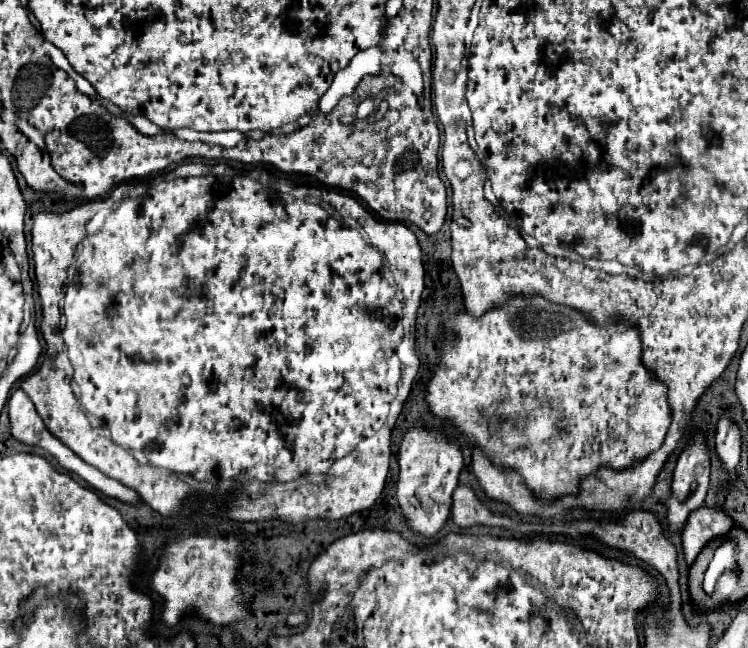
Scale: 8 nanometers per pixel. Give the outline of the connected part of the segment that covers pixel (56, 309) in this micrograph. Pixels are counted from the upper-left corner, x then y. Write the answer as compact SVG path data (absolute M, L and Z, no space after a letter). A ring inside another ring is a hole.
M254 170L254 172L252 172L252 176L254 176L254 178L258 178L258 180L264 180L264 182L268 182L268 184L272 184L272 186L274 186L274 188L278 188L278 190L280 190L280 192L284 192L284 196L274 196L274 194L272 194L272 192L270 192L270 190L268 190L268 188L262 188L262 186L260 186L260 182L256 182L256 180L252 180L252 178L246 178L246 176L236 176L236 178L232 178L232 180L230 180L230 182L222 182L222 180L218 180L218 178L212 178L212 176L200 176L200 178L178 178L178 180L170 180L170 182L166 182L166 180L164 180L164 182L160 182L160 184L154 184L154 186L150 186L150 190L148 190L148 196L144 196L144 198L138 198L138 200L124 200L124 202L121 202L121 201L122 201L122 200L123 200L123 199L125 199L125 198L127 198L127 196L126 196L126 195L127 195L127 192L128 192L128 187L127 187L127 185L126 185L126 184L124 184L124 183L123 183L123 184L120 184L120 185L118 185L118 186L117 186L117 187L116 187L116 188L115 188L115 189L114 189L114 190L113 190L113 191L112 191L112 193L111 193L111 196L110 196L110 198L108 198L108 199L107 199L107 200L95 200L95 201L91 201L91 202L85 202L85 203L82 203L82 206L76 206L76 208L74 208L74 210L70 210L70 212L64 212L64 214L52 214L52 212L44 212L44 214L38 214L38 216L36 216L36 218L34 218L34 228L32 228L32 254L34 254L34 274L36 274L36 282L38 282L38 294L40 294L40 300L42 300L42 324L40 324L40 330L42 330L42 332L44 332L44 334L42 334L42 336L44 336L44 340L46 340L46 346L48 346L48 348L46 348L46 354L44 354L44 360L42 360L42 366L40 366L40 368L38 368L38 370L36 370L36 372L32 372L32 374L30 374L30 376L26 376L26 378L22 378L22 384L20 384L20 388L22 388L22 390L24 390L24 392L26 392L26 394L28 394L28 396L30 396L30 400L32 400L32 402L34 402L34 406L36 406L36 410L38 410L38 414L40 414L40 418L42 418L42 420L44 420L44 424L46 424L46 428L48 428L48 432L50 432L50 434L54 434L54 436L56 436L56 438L58 438L58 440L60 440L60 442L62 442L62 444L66 444L66 446L68 446L68 448L70 448L70 450L72 450L72 452L74 452L74 454L78 454L78 456L80 456L80 458L82 458L82 460L84 460L84 462L86 462L86 464L90 464L90 466L94 466L94 468L98 468L98 470L100 470L100 472L102 472L102 474L106 474L106 476L108 476L108 478L114 478L114 480L118 480L118 482L122 482L122 484L124 484L124 486L128 486L128 488L132 488L132 490L134 490L134 492L138 492L138 496L140 496L140 498L142 498L142 500L144 500L144 502L146 502L146 504L148 504L148 506L150 506L150 508L154 508L154 510L156 510L156 512L160 512L160 514L164 514L164 516L176 516L176 514L180 514L180 512L182 512L182 510L184 510L184 504L186 504L186 498L188 498L188 496L190 496L190 494L192 494L192 492L194 492L194 491L196 491L196 490L200 490L200 489L201 489L201 487L202 487L202 489L203 489L203 488L204 488L204 486L205 486L205 484L207 484L207 492L209 492L209 491L211 491L211 490L214 490L214 491L216 491L216 493L217 493L217 494L218 494L218 493L219 493L219 492L226 492L226 493L230 493L230 492L231 492L231 490L233 490L233 489L236 489L236 492L237 492L237 491L238 491L238 496L230 496L230 498L226 498L226 500L224 500L224 502L226 502L226 506L228 506L228 508L226 508L226 510L224 510L224 512L222 512L222 514L224 514L224 516L228 516L228 518L234 518L234 520L240 520L240 522L260 522L260 520L272 520L272 518L280 518L280 520L284 520L284 522L290 522L290 524L296 524L296 522L304 522L304 520L314 520L314 518L328 518L328 520L338 520L338 518L346 518L346 516L350 516L350 514L354 514L354 512L362 512L362 510L366 510L366 508L370 508L370 506L372 506L372 504L374 504L374 502L376 502L376 500L378 500L378 496L380 496L380 494L382 494L382 490L384 490L384 482L386 482L386 476L388 476L388 464L390 464L390 432L392 432L392 426L394 426L394 422L396 422L396 418L398 418L398 417L399 417L399 416L400 416L400 414L401 414L401 411L402 411L402 408L403 408L403 406L402 406L402 404L401 404L401 403L403 403L403 405L404 405L404 403L405 403L405 402L406 402L406 400L407 400L407 398L408 398L408 396L409 396L409 395L410 395L410 392L411 392L411 389L412 389L412 385L413 385L413 383L414 383L414 381L415 381L415 378L416 378L416 376L417 376L417 373L418 373L418 370L419 370L419 367L420 367L420 360L419 360L419 358L414 358L414 356L410 356L410 360L408 360L408 358L406 358L406 356L404 356L404 358L402 358L402 360L400 360L400 358L398 358L398 354L400 354L400 352L398 352L398 344L400 344L400 342L402 342L402 338L404 338L404 334L406 334L406 328L408 328L408 322L406 322L406 320L410 320L410 324L411 324L411 326L412 326L412 320L414 320L414 333L415 333L415 322L416 322L416 317L417 317L417 310L418 310L418 308L419 308L419 306L420 306L420 298L422 298L422 290L424 290L424 266L422 266L422 254L420 254L420 246L418 246L418 240L416 240L416 236L414 236L414 232L412 232L412 230L410 230L410 228L408 228L408 226L386 226L386 224L384 224L384 222L376 222L376 220L374 220L374 216L372 216L372 214L370 214L370 212L368 212L368 210L366 210L366 208L362 208L362 204L360 204L360 202L358 202L358 200L356 200L356 198L352 198L352 196L348 196L348 194L340 194L340 192L334 192L334 190L328 190L328 188L314 188L314 186L294 186L294 184L292 184L292 182L286 182L286 180L280 180L280 178L274 178L274 176L270 176L270 174L268 174L268 172L264 172L264 170ZM320 196L322 196L322 200L324 200L324 202L328 202L328 204L330 204L330 206L332 206L332 208L334 208L334 210L336 210L336 214L330 214L330 212L328 212L328 210L326 210L326 208L324 208L324 206L320 206L320 204L308 204L308 202L306 202L306 200L296 200L296 198L318 198L318 200L320 200ZM70 266L71 266L71 267L76 267L76 272L74 272L74 276L73 276L73 277L72 277L72 278L70 278L70 277L69 277L69 276L68 276L68 274L66 274L66 272L68 272L68 268L70 268ZM62 310L64 310L64 326L62 326L62 338L64 338L64 342L66 342L66 345L65 345L65 349L64 349L64 344L65 344L65 343L64 343L64 342L60 342L60 316L62 316Z

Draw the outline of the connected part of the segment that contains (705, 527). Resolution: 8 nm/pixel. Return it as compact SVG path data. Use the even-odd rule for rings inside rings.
M706 506L696 510L696 514L692 514L688 526L682 532L682 548L684 548L686 564L692 566L700 550L708 542L726 536L730 528L732 528L732 520L722 510L706 508Z

